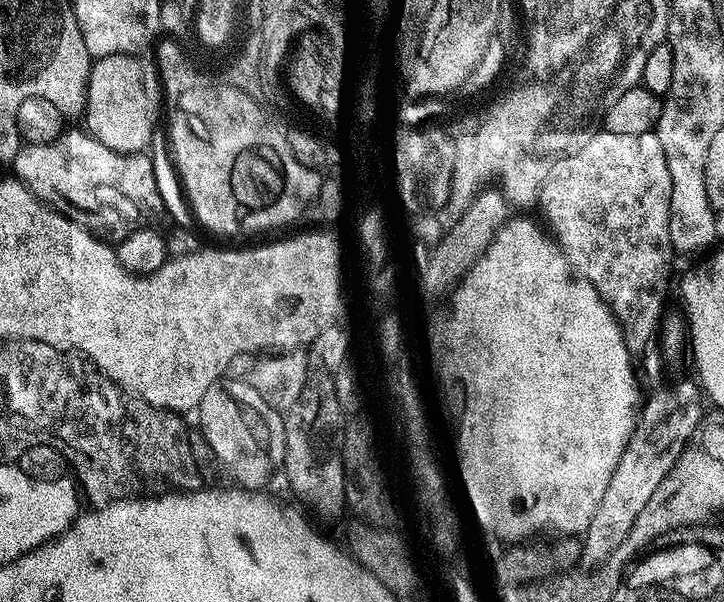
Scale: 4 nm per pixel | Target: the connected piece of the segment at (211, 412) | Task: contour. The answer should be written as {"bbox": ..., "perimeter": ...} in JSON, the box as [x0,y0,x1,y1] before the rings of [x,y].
{"bbox":[198,386,272,490],"perimeter":[[[213,386],[200,400],[198,431],[206,438],[216,462],[245,490],[260,490],[272,472],[272,452],[268,449],[268,428],[252,408],[239,404],[226,389]]]}

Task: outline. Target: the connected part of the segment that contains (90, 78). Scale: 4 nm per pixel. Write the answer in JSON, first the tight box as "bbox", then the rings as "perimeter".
{"bbox":[82,54,152,154],"perimeter":[[[132,54],[99,57],[89,67],[82,88],[83,127],[88,135],[102,142],[102,146],[125,154],[140,154],[152,136],[148,88],[144,85],[144,72],[134,57]]]}

